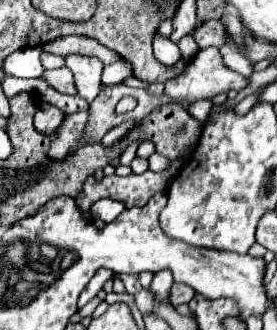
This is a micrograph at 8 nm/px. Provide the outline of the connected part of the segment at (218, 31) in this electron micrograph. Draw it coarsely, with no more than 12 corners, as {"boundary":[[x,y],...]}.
{"boundary":[[210,20],[194,32],[200,48],[220,48],[226,44],[220,20]]}

